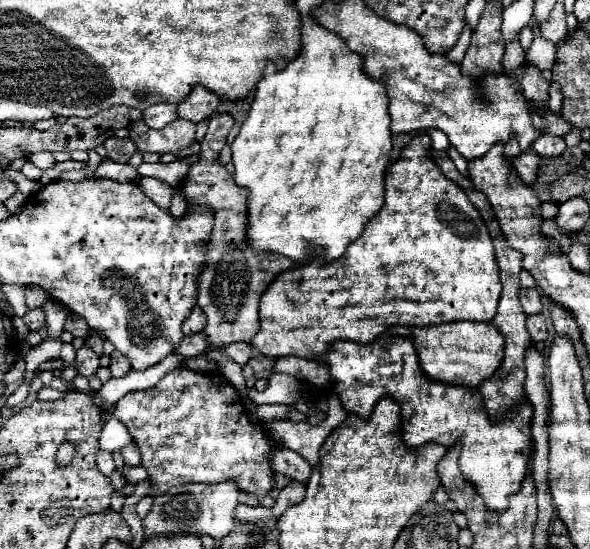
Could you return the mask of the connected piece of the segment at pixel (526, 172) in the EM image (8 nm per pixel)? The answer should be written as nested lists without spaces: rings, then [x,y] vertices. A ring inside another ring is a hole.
[[[528,149],[528,151],[522,151],[518,157],[514,157],[512,161],[516,173],[520,175],[520,179],[526,183],[526,185],[532,185],[534,179],[536,179],[536,169],[538,169],[538,155]]]

